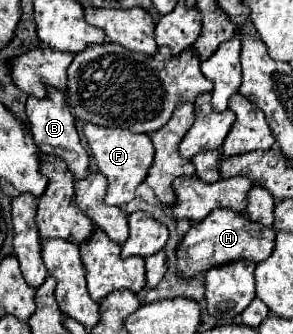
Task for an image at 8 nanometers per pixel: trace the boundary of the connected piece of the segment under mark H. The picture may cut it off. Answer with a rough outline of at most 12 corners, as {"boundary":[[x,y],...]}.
{"boundary":[[215,209],[179,245],[179,277],[265,261],[275,231]]}

